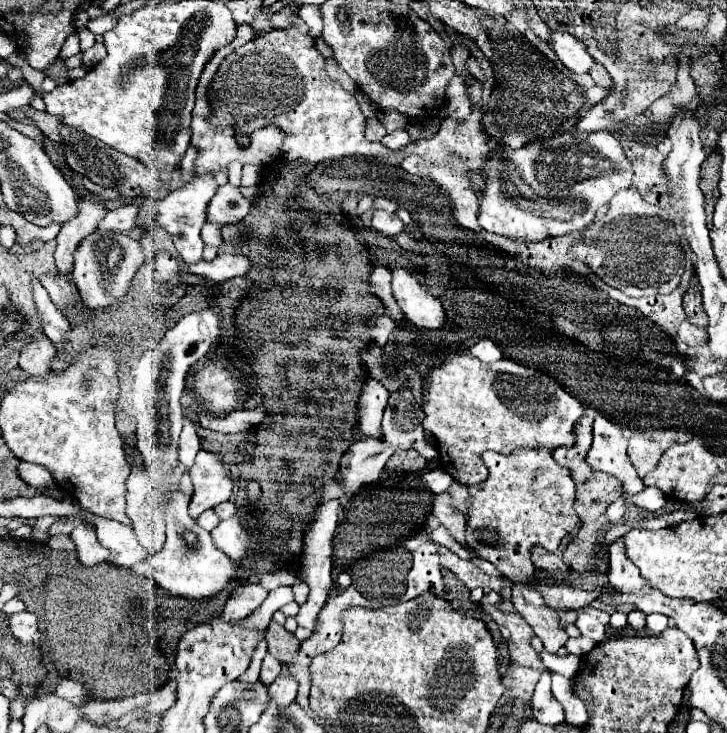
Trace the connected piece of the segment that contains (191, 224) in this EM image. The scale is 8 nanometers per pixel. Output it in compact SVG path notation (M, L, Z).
M196 175L188 185L184 185L182 189L170 191L164 199L158 199L158 201L152 201L152 203L146 203L146 205L142 203L136 225L142 231L152 229L152 227L166 229L170 233L170 237L174 239L174 245L176 245L182 261L184 263L196 263L198 259L202 259L202 249L204 249L204 243L200 239L200 229L206 223L204 211L208 207L208 201L216 193L216 189L218 189L218 185L212 179L212 175L202 175L202 177Z

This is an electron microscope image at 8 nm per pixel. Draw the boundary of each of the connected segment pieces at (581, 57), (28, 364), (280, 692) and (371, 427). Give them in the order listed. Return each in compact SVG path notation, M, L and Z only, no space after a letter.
M552 31L552 49L556 51L558 59L564 63L564 67L568 67L574 73L588 73L592 69L592 65L596 63L594 57L586 51L586 45L572 37L568 31Z
M40 335L32 341L32 345L26 345L20 353L20 369L26 371L30 377L46 377L50 373L50 361L56 355L56 349L52 347L50 339L46 335Z
M282 673L270 687L270 697L276 701L276 705L280 709L286 709L294 699L296 699L296 689L298 689L298 681L290 675L290 673Z
M368 379L364 383L362 395L358 401L358 417L356 417L356 427L364 437L382 439L380 421L382 421L382 413L386 409L388 397L390 393L380 381Z

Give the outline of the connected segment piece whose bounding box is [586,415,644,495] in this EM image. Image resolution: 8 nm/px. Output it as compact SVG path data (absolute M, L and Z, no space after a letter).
M596 415L594 443L586 455L586 461L592 469L620 479L624 483L624 495L632 495L640 493L644 489L644 483L626 455L626 445L628 439L624 437L622 429L604 415Z

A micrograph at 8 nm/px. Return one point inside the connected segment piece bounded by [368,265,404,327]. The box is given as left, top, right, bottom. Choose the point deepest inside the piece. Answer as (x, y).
(380, 277)

